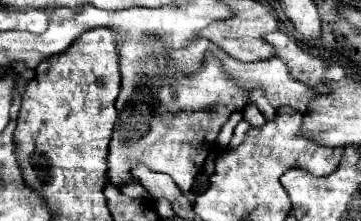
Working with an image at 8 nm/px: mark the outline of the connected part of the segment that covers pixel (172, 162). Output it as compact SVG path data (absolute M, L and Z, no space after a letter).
M145 36L143 40L123 40L123 44L119 48L119 56L121 56L121 92L117 98L119 118L115 124L115 132L113 132L111 148L109 148L109 156L107 156L109 180L115 186L133 180L133 176L129 174L131 164L143 162L153 172L169 174L175 180L175 184L183 190L183 194L187 194L187 192L191 192L193 182L195 182L197 174L201 172L205 158L207 158L209 150L213 148L217 134L231 112L243 110L245 102L255 102L267 120L275 118L275 110L269 104L267 96L257 96L257 94L265 94L265 92L261 88L255 88L255 90L237 88L237 84L231 80L231 76L225 72L223 62L219 58L215 58L213 52L205 54L203 66L197 72L177 74L167 66L169 64L169 50L171 48L159 36Z

